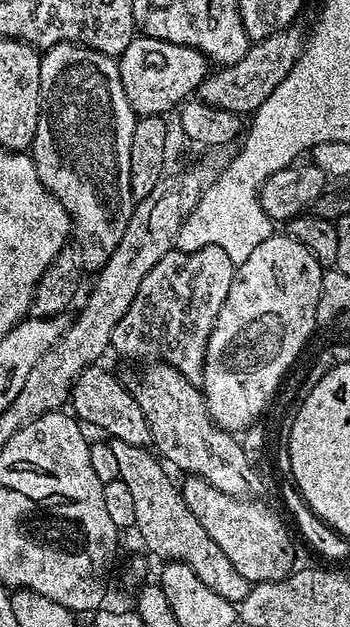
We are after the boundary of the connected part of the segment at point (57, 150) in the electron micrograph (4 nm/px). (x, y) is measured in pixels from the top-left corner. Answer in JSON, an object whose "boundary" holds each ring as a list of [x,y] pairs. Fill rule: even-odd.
{"boundary":[[[59,42],[43,51],[40,59],[40,115],[38,116],[38,132],[34,132],[34,140],[30,147],[32,162],[38,172],[38,180],[55,198],[66,208],[66,212],[72,217],[72,233],[75,249],[78,251],[80,261],[85,271],[99,272],[106,264],[106,260],[118,248],[118,242],[126,232],[126,224],[130,224],[130,216],[134,199],[130,188],[130,144],[134,133],[134,126],[138,115],[130,108],[130,100],[126,100],[126,92],[122,88],[122,76],[120,75],[120,63],[111,54],[103,54],[89,46],[83,46],[80,42]]]}

